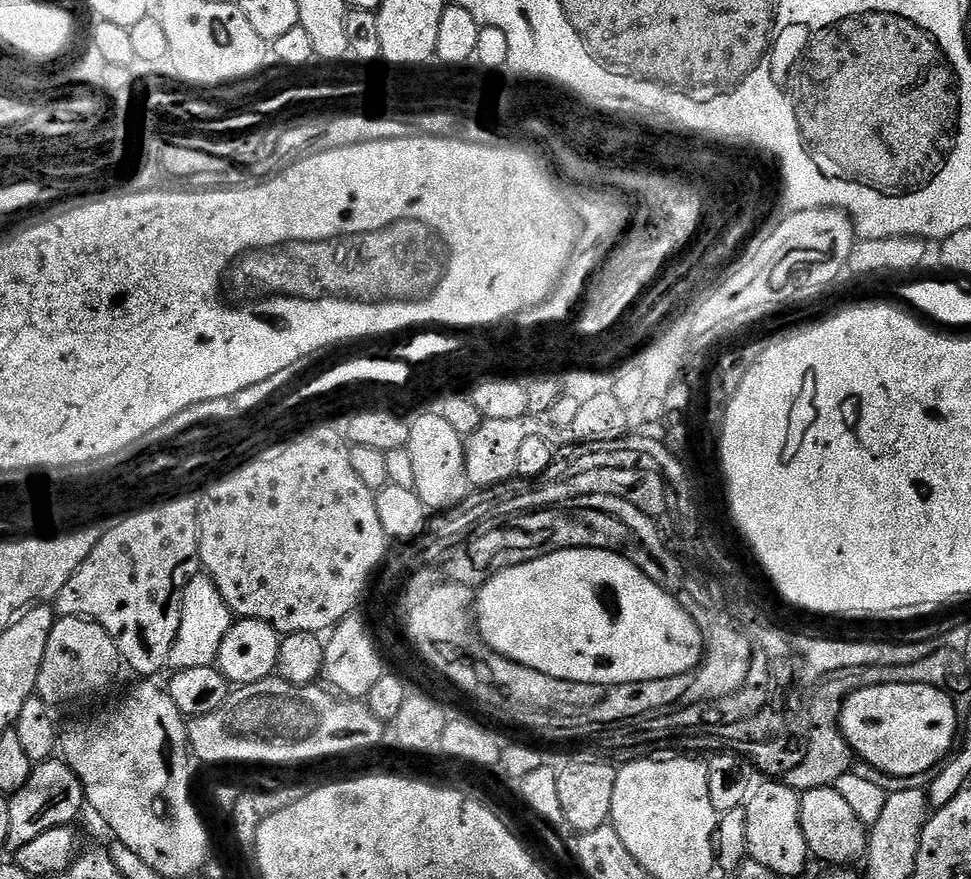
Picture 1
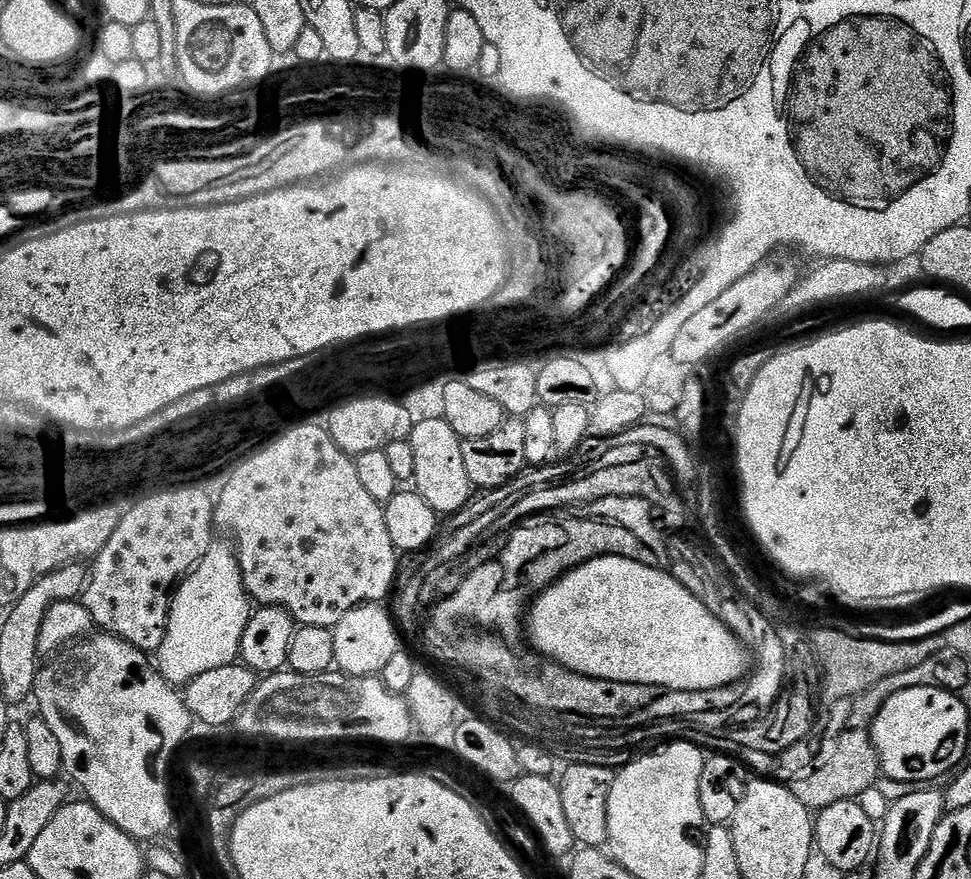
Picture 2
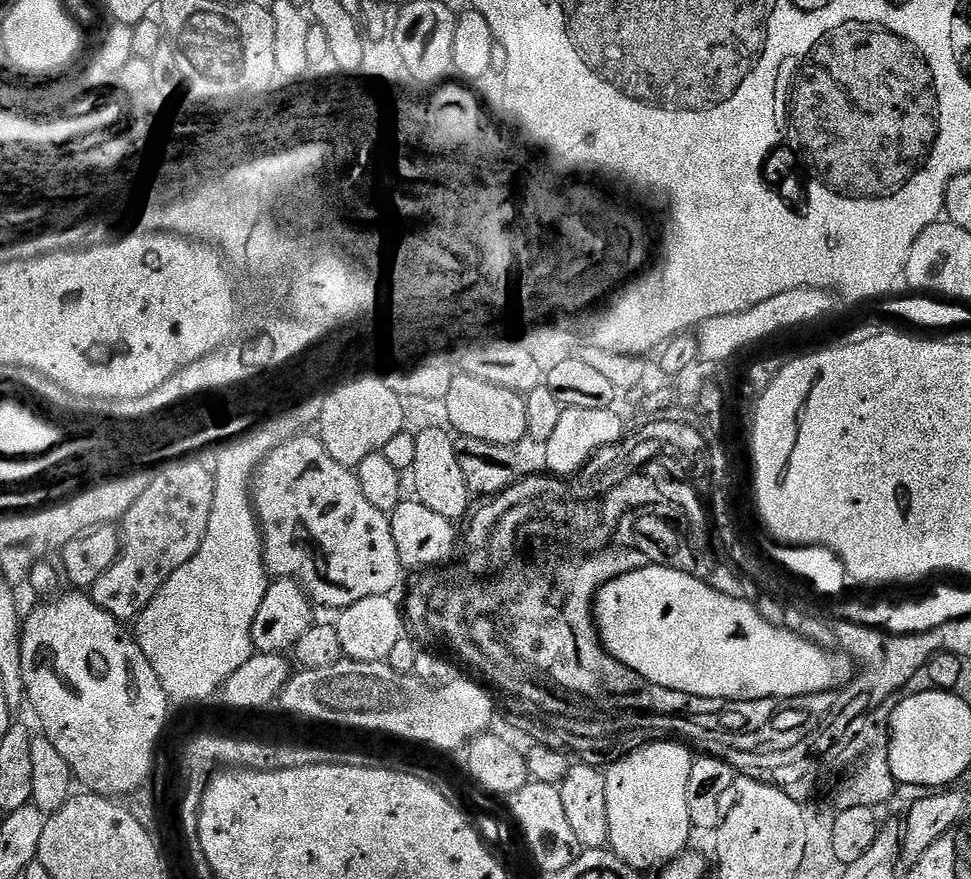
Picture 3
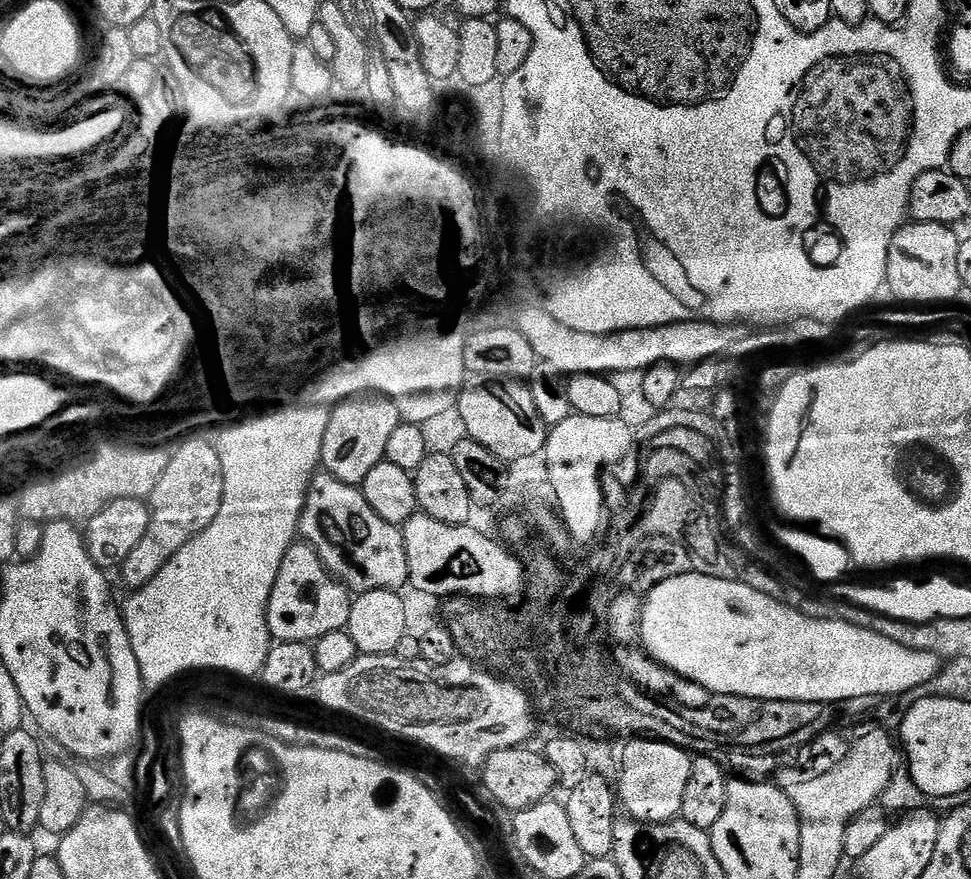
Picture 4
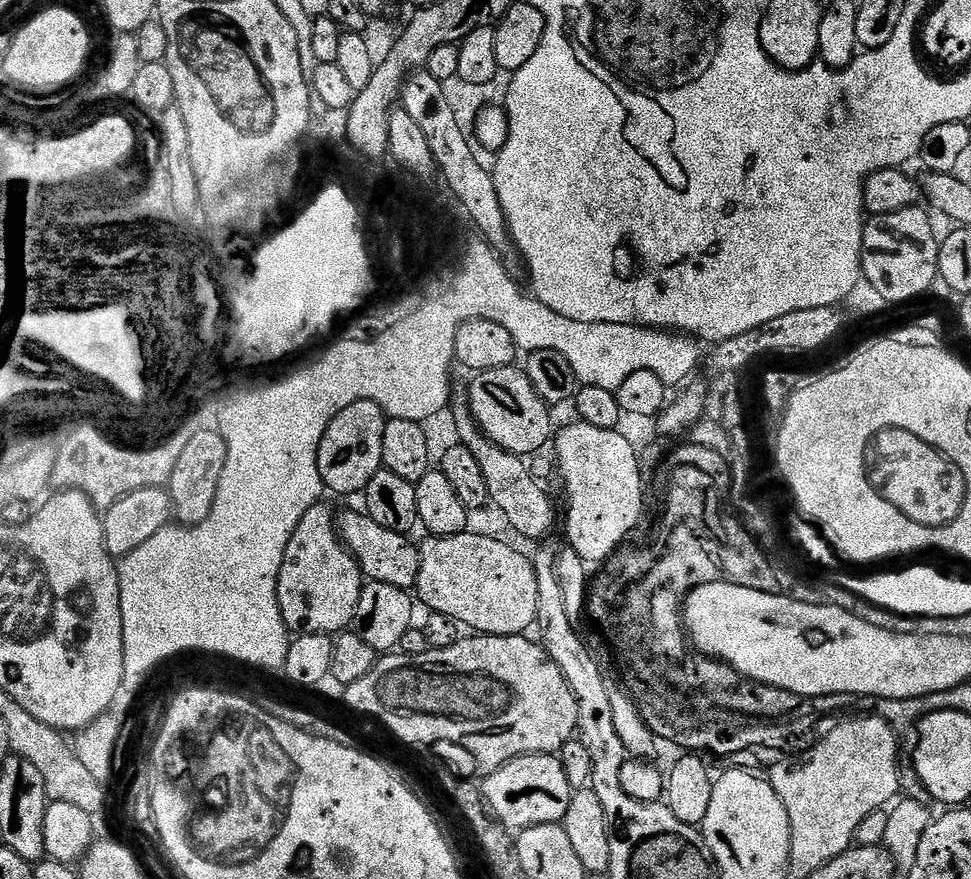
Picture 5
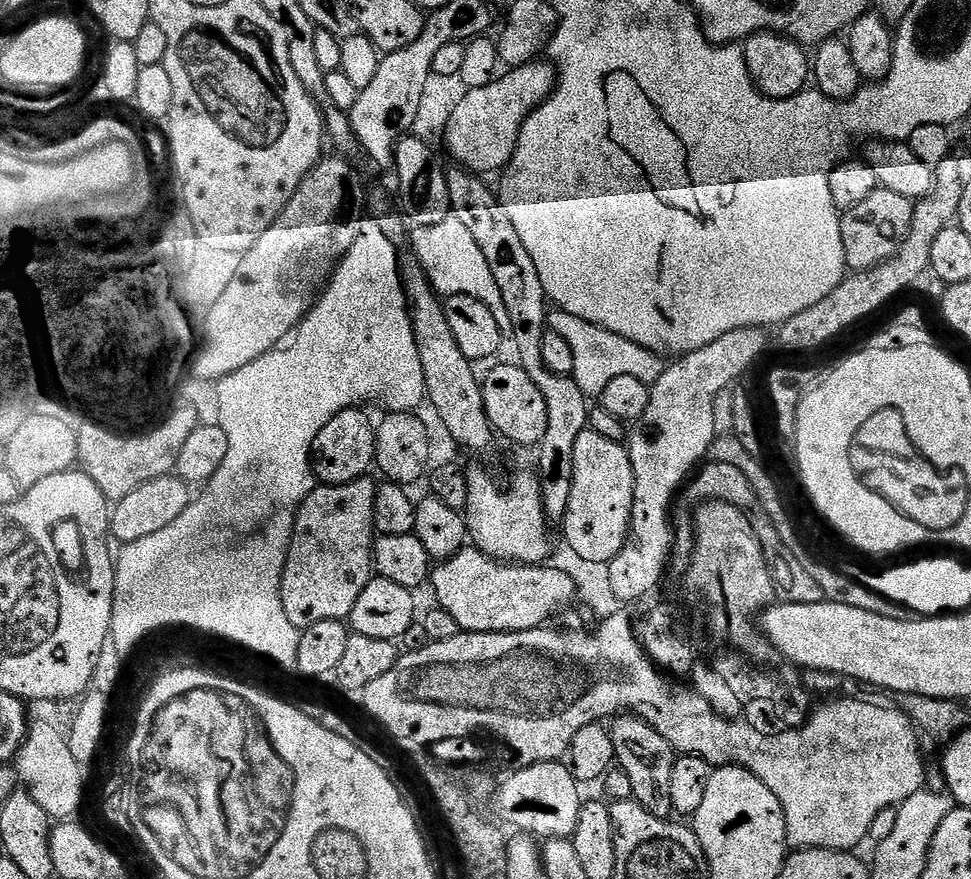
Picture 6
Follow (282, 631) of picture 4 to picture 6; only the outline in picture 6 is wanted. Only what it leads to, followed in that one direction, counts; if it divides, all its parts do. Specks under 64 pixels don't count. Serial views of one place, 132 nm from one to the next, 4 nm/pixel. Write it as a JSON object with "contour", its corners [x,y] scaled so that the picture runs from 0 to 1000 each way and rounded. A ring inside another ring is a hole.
{"contour":[[[372,544],[355,551],[322,554],[305,582],[301,620],[288,659],[295,703],[307,716],[323,708],[357,706],[365,685],[385,659],[385,567],[388,547]]]}

